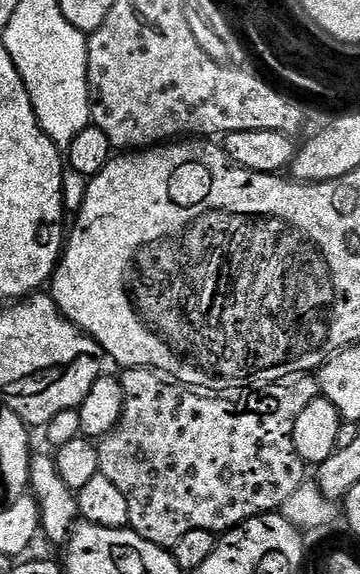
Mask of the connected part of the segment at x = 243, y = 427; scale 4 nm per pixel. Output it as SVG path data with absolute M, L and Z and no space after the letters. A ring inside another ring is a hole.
M131 367L122 370L119 375L121 388L123 389L123 413L116 427L107 435L100 436L97 443L99 453L99 469L101 475L112 481L123 492L123 498L127 500L127 517L129 527L143 537L143 541L151 541L160 547L171 549L179 541L179 537L191 533L191 529L207 529L214 533L231 531L248 519L254 519L256 515L268 515L280 512L281 507L299 489L299 485L306 482L307 464L299 457L295 449L293 434L295 433L295 421L299 421L299 413L311 405L321 395L321 385L318 376L313 373L288 375L277 383L262 383L260 387L250 387L240 393L198 393L176 381L170 381L160 371L152 371L150 367Z

